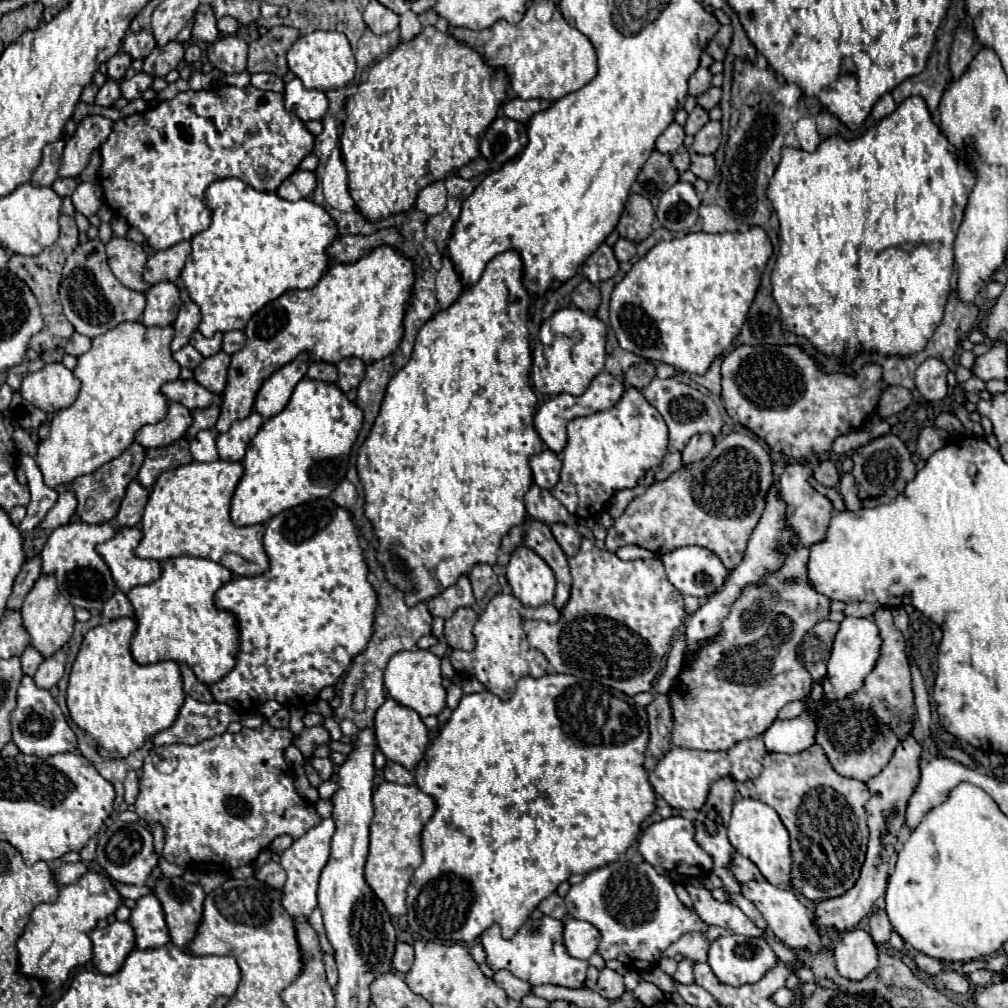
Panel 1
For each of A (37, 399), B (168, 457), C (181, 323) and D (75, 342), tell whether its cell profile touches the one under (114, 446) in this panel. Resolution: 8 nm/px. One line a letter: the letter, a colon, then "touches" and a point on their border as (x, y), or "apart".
A: touches (75, 398)
B: apart
C: touches (172, 339)
D: touches (86, 351)

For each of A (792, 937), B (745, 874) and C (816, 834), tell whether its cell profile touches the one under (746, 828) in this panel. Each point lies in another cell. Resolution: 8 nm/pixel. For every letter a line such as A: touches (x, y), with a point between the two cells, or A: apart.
A: touches (773, 884)
B: touches (752, 862)
C: touches (785, 829)

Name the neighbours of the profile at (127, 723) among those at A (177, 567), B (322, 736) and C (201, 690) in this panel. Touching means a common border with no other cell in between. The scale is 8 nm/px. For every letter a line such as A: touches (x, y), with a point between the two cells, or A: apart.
A: touches (148, 663)
B: apart
C: touches (181, 679)

